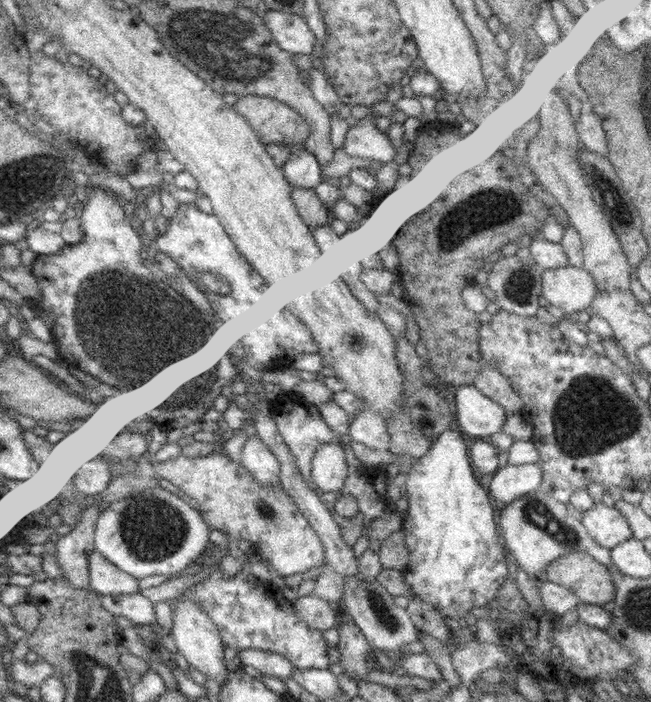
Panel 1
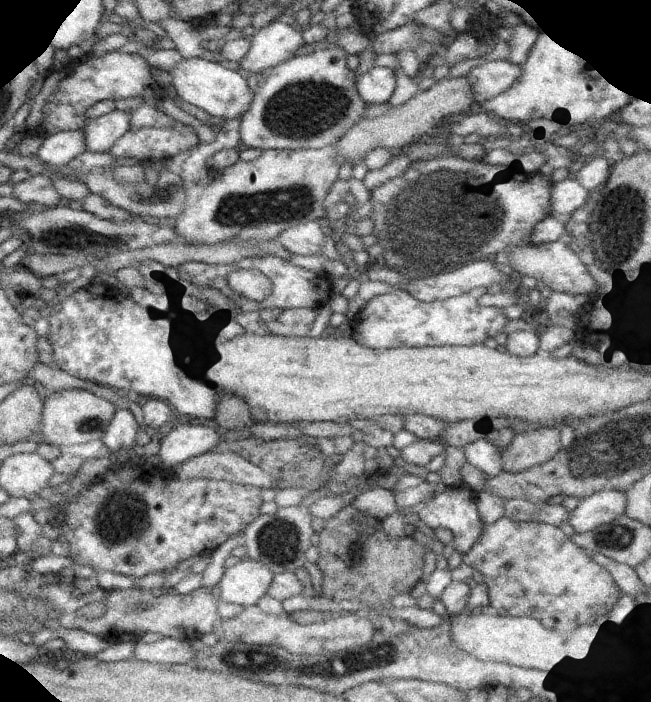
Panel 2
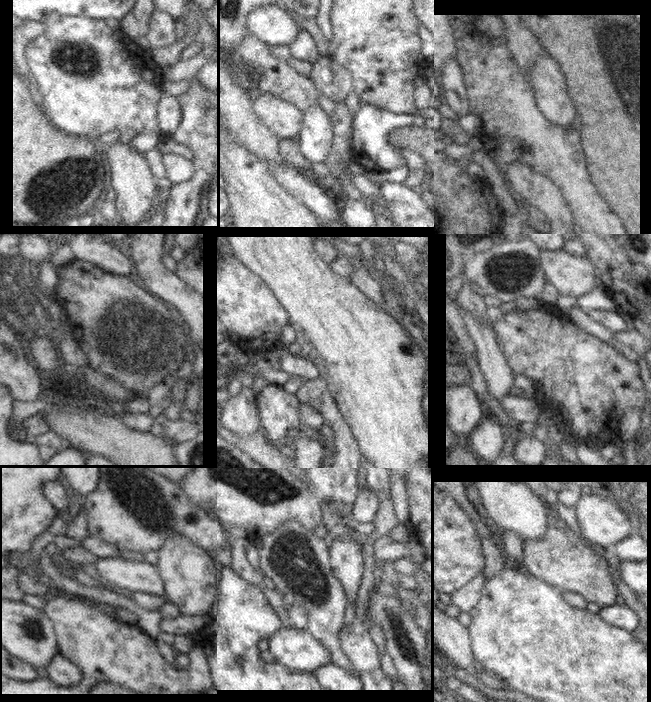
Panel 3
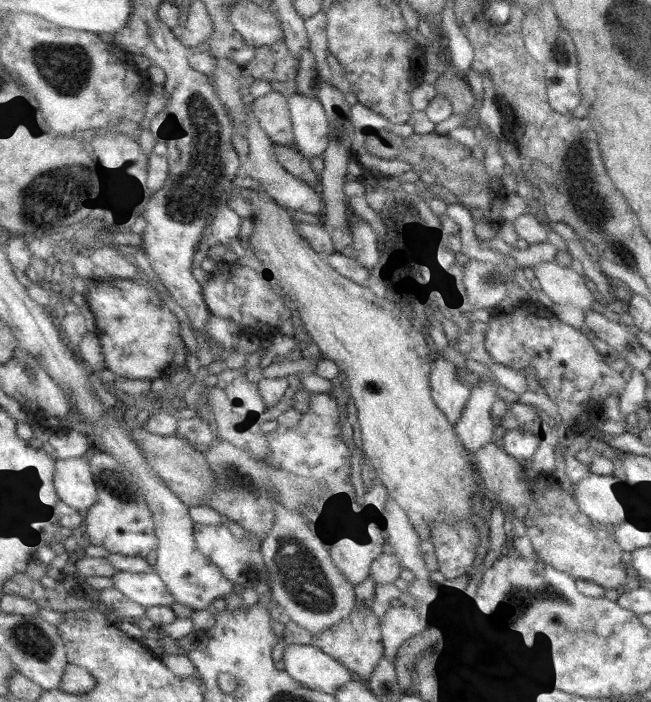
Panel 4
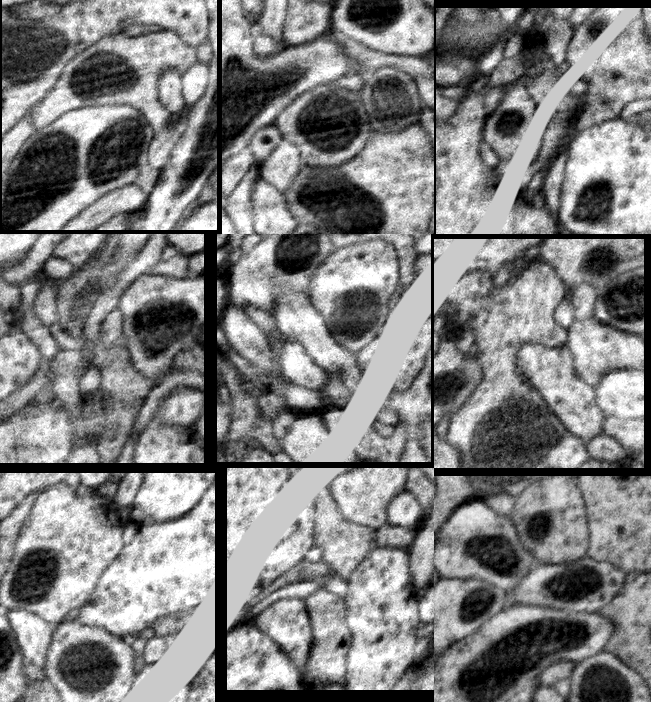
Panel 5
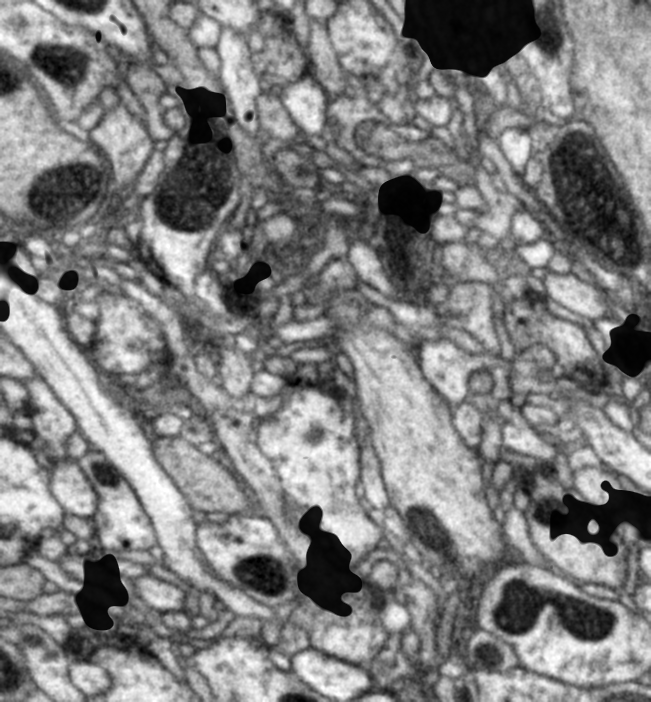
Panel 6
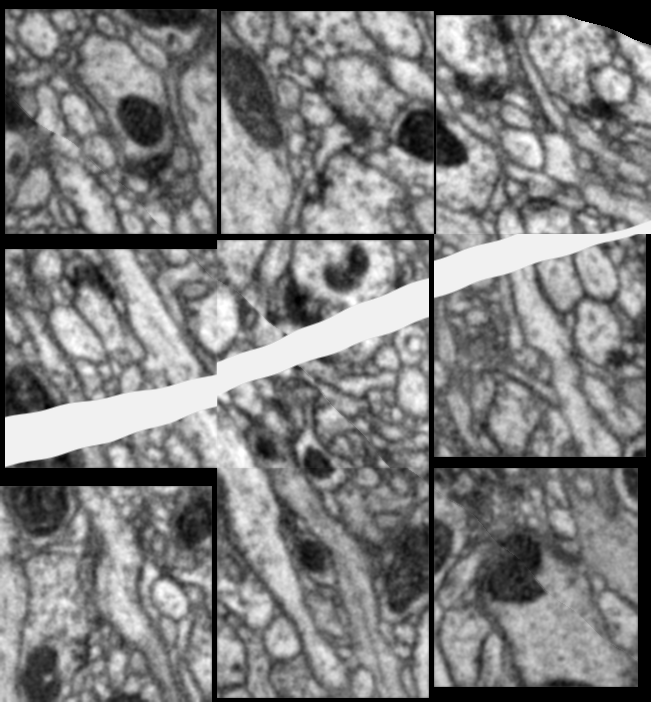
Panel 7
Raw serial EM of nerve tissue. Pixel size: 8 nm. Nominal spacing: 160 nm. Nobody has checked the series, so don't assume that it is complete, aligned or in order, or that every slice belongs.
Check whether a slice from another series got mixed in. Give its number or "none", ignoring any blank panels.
5

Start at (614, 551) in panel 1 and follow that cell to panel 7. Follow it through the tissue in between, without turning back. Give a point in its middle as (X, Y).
(35, 29)

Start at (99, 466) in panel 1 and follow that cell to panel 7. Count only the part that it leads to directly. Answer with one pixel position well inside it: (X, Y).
(597, 274)

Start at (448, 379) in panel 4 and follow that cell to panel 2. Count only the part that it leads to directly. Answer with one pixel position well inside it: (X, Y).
(100, 332)

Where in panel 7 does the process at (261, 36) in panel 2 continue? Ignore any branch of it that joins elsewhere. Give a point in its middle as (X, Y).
(524, 147)

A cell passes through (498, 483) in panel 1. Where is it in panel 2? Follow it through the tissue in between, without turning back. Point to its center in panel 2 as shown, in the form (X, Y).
(120, 433)

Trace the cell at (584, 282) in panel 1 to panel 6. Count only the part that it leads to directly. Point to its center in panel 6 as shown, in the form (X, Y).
(586, 300)

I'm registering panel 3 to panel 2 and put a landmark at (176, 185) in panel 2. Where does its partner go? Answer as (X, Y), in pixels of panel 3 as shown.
(281, 558)

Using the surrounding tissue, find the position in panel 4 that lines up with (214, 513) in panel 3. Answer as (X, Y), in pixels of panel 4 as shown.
(213, 522)

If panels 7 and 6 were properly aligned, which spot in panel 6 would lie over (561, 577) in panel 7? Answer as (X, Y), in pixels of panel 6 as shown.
(16, 185)

